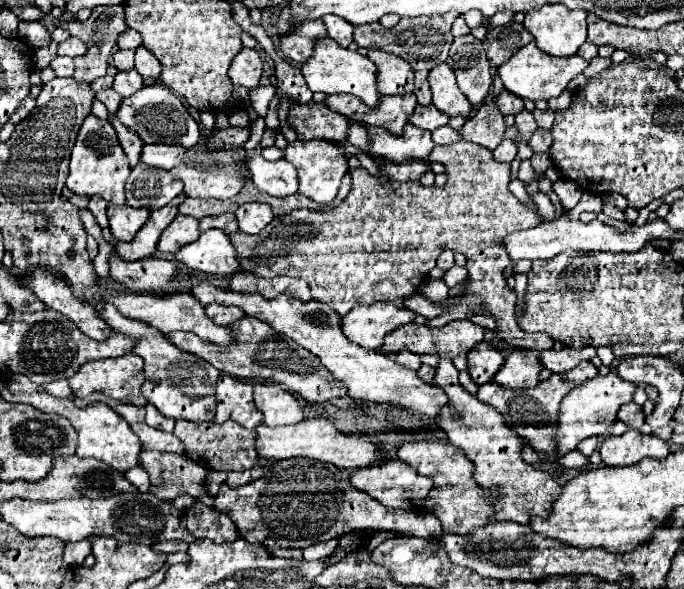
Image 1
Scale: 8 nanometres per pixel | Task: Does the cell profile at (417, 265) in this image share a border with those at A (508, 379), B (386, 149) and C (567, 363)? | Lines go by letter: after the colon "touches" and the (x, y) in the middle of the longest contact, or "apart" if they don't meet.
A: touches (526, 350)
B: touches (430, 152)
C: touches (545, 349)

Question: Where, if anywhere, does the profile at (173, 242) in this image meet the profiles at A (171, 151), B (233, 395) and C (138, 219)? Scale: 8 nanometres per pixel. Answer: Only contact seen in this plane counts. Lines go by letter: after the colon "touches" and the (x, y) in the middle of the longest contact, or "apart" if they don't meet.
A: apart
B: apart
C: apart

